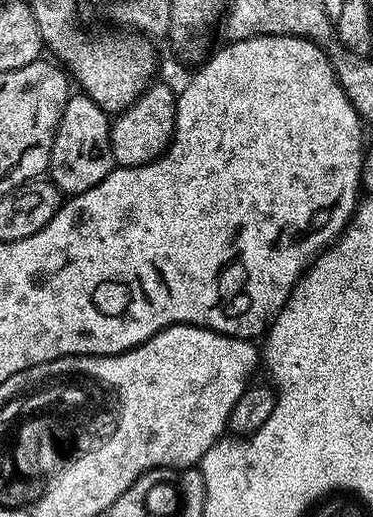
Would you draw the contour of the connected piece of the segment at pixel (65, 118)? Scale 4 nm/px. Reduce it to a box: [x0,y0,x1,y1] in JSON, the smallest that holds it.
[47,92,115,195]

